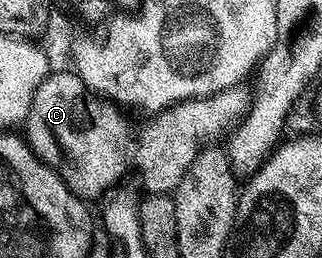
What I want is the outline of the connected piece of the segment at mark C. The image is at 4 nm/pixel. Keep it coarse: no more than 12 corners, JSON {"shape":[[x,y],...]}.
{"shape":[[73,70],[35,91],[25,138],[84,201],[135,163],[170,193],[254,100],[245,82],[157,112],[138,140]]}

